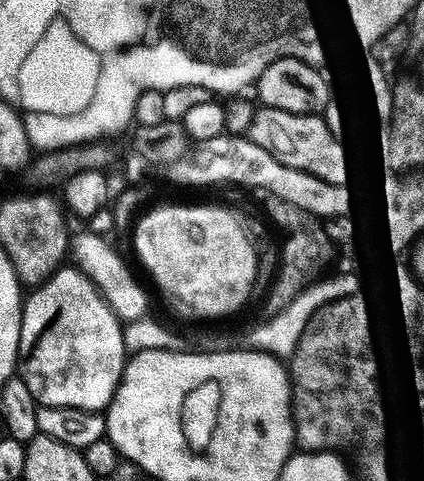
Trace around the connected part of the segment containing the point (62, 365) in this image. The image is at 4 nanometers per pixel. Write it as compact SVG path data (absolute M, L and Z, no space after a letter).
M62 268L24 299L19 332L19 376L31 396L41 406L101 412L113 400L121 373L125 371L127 353L122 323L105 303L101 293L82 270Z

